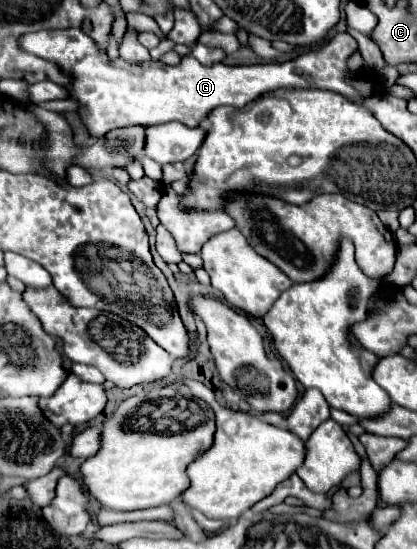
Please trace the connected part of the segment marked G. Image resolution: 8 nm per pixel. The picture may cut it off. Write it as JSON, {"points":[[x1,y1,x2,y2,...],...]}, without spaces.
{"points":[[79,28,27,34,21,38,21,48,59,64,75,76,69,88,71,98,81,102,79,116,97,138,115,128,155,126,171,120,195,128,205,124,209,112,217,106,243,108,261,94,275,92,279,88,321,88,339,92,355,102,365,100,361,92,347,82,347,60,357,52,357,42,345,32,335,34,329,42,323,42,315,50,309,50,289,62,251,66,227,66,221,62,205,66,189,56,185,56,177,66,167,66,159,60,149,60,139,66,129,64,123,58,109,60,109,56,101,54,99,48,95,48,95,42,91,42,91,38]]}

